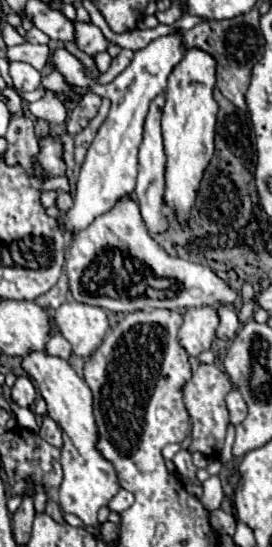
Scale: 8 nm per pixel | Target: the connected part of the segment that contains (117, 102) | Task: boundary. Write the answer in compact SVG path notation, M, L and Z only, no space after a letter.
M164 36L152 40L146 48L136 50L132 64L114 78L114 82L90 86L90 91L98 96L106 96L112 100L110 114L100 126L96 138L92 140L84 164L80 168L80 176L74 192L74 206L64 214L64 230L70 234L82 232L88 228L96 216L102 216L118 204L122 198L130 198L134 194L136 174L138 174L138 146L142 142L142 126L148 112L148 104L166 90L166 80L174 66L184 58L182 36Z

